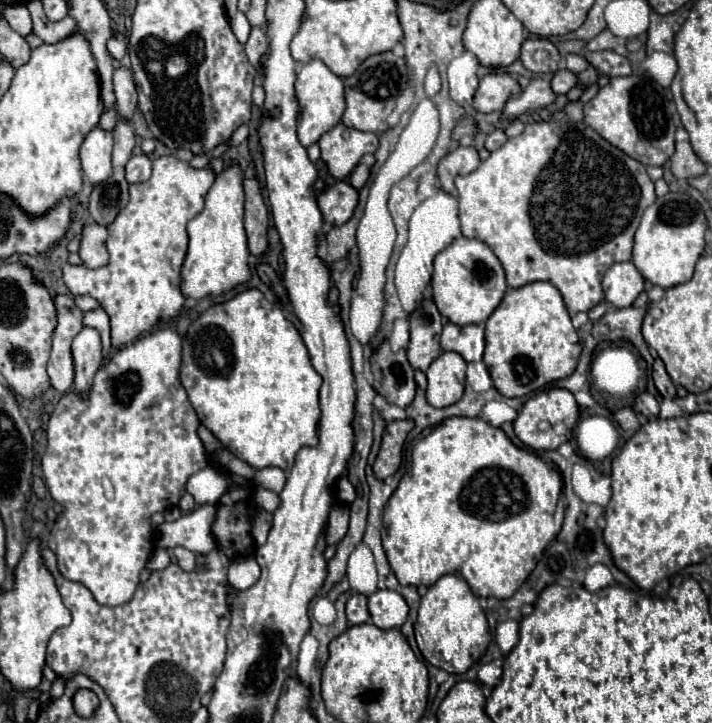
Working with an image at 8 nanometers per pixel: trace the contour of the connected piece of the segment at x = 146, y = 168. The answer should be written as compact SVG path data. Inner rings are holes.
M136 154L126 164L126 180L130 184L146 182L150 178L150 172L152 172L152 162L146 154Z

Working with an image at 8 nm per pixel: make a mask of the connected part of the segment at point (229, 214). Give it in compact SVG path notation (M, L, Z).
M232 162L216 176L204 210L188 222L188 236L190 246L182 266L184 296L204 298L208 294L222 294L250 280L250 252L244 230L244 174L238 162Z

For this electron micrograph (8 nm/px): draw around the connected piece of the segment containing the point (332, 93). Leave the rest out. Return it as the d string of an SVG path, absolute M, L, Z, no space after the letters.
M310 60L304 64L296 76L294 82L296 90L296 102L300 106L300 118L298 118L298 140L302 146L310 146L320 140L324 132L328 132L332 126L336 126L344 114L344 84L342 78L332 74L322 60Z

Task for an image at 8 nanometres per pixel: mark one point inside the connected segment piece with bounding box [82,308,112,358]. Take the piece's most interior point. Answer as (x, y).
(98, 319)

